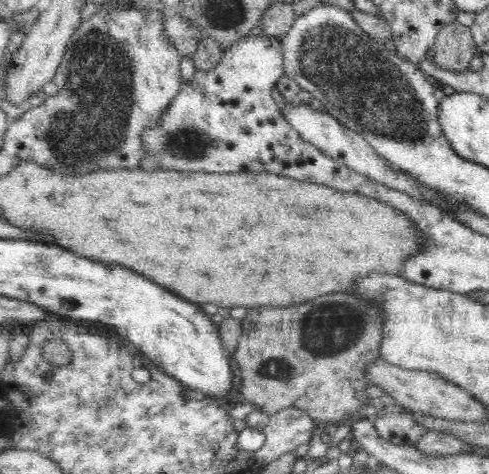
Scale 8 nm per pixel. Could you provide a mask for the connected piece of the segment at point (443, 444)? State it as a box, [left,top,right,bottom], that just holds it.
[415,431,473,457]

